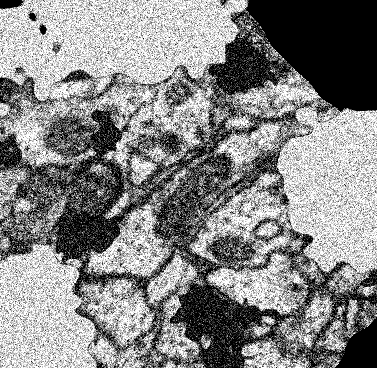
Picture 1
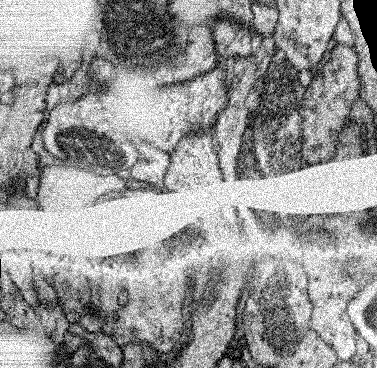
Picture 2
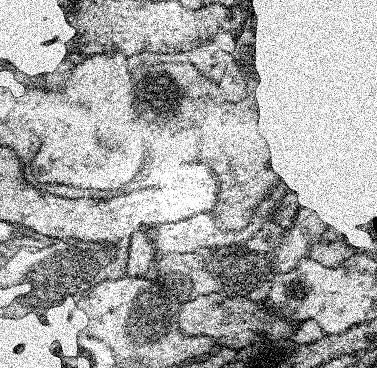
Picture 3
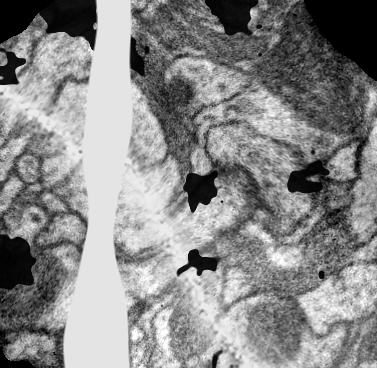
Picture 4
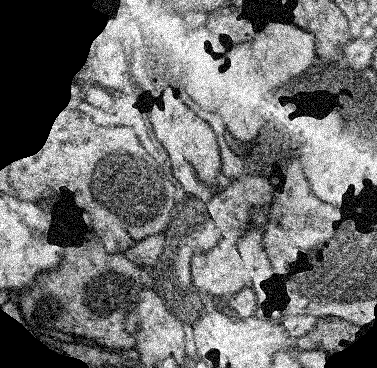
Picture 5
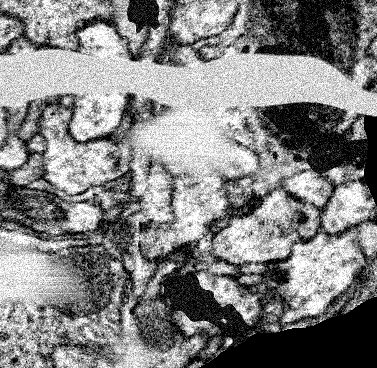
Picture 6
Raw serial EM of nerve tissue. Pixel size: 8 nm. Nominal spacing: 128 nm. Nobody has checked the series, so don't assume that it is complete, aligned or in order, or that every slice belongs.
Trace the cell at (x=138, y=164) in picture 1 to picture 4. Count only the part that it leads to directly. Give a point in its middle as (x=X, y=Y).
(x=239, y=286)

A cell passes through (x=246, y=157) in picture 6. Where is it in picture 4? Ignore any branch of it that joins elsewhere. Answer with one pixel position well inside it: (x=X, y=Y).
(x=342, y=168)

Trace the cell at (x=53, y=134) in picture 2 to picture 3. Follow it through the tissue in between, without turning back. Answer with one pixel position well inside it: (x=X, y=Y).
(x=170, y=95)

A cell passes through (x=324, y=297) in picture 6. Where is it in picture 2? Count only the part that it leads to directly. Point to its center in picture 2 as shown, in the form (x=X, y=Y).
(x=308, y=0)

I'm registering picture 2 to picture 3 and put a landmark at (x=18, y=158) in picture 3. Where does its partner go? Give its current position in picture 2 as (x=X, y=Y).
(x=151, y=358)

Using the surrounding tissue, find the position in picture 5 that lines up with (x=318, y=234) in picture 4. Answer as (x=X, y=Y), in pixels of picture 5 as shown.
(x=209, y=301)

